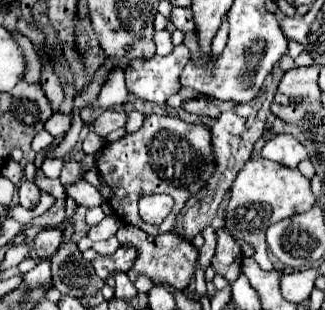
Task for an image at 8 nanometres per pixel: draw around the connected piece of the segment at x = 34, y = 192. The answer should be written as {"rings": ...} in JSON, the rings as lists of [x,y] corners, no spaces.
{"rings":[[[27,179],[21,181],[21,185],[19,185],[19,203],[21,203],[21,207],[35,209],[35,205],[39,203],[39,195],[41,195],[41,191],[35,183],[31,183]]]}

